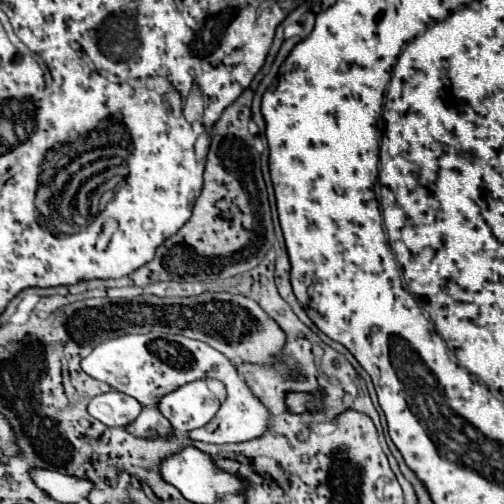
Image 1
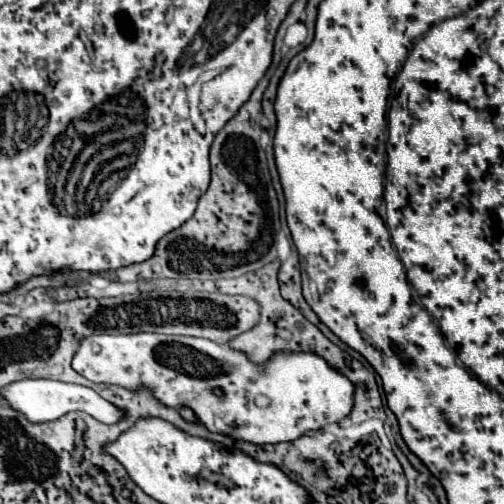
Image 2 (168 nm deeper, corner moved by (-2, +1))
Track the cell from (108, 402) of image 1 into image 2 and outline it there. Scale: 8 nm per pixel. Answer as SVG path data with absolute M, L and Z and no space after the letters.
M24 379L24 381L18 381L18 383L12 383L12 385L4 387L2 395L6 397L6 401L14 409L24 413L32 423L54 421L54 419L66 415L68 411L84 411L84 413L92 415L94 419L98 419L100 423L106 423L106 425L118 423L124 417L124 409L120 409L114 403L106 401L96 391L92 391L90 387L74 385L74 383L62 383L62 381L52 381L52 379Z

